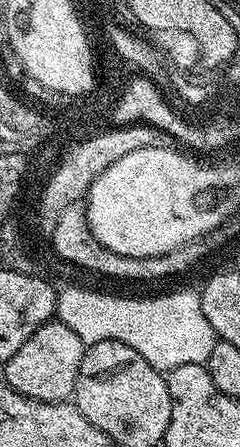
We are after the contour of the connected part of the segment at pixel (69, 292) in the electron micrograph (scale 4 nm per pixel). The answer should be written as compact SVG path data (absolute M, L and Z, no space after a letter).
M68 287L56 296L55 318L70 325L70 329L78 333L85 345L107 339L130 345L130 349L142 353L142 357L146 357L146 361L150 361L150 365L161 373L173 371L178 365L207 364L210 349L214 349L218 338L216 330L210 325L210 321L206 321L200 306L180 307L180 295L176 291L169 295L156 295L153 299L123 299L120 295L103 295L102 292L91 291L88 287Z

